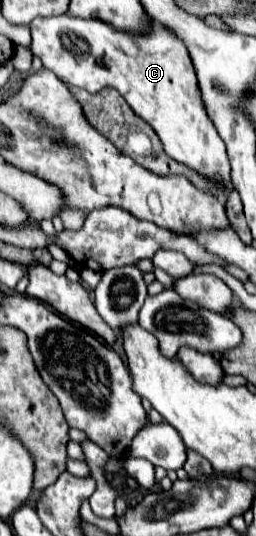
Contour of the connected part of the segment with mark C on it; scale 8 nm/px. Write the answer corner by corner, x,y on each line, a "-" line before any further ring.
51,16
51,18
35,18
31,22
31,52
43,62
47,70
51,70
61,82
69,86
83,88
91,94
103,90
103,88
115,88
125,102
131,106
131,110
143,118
159,136
159,140
165,146
165,154
173,158
179,164
185,164
189,170
195,170
203,178
219,178
223,184
223,190
219,194
221,200
227,200
229,192
233,190
231,176
229,176
229,160
223,146
223,140
219,134
215,134
215,126
211,126
211,120
207,118
199,94
199,84
195,76
195,68
189,56
189,50
183,46
183,42
175,36
173,30
167,30
167,26
151,20
151,30
147,34
129,34
119,32
111,24
101,22
97,18
75,18
75,16

